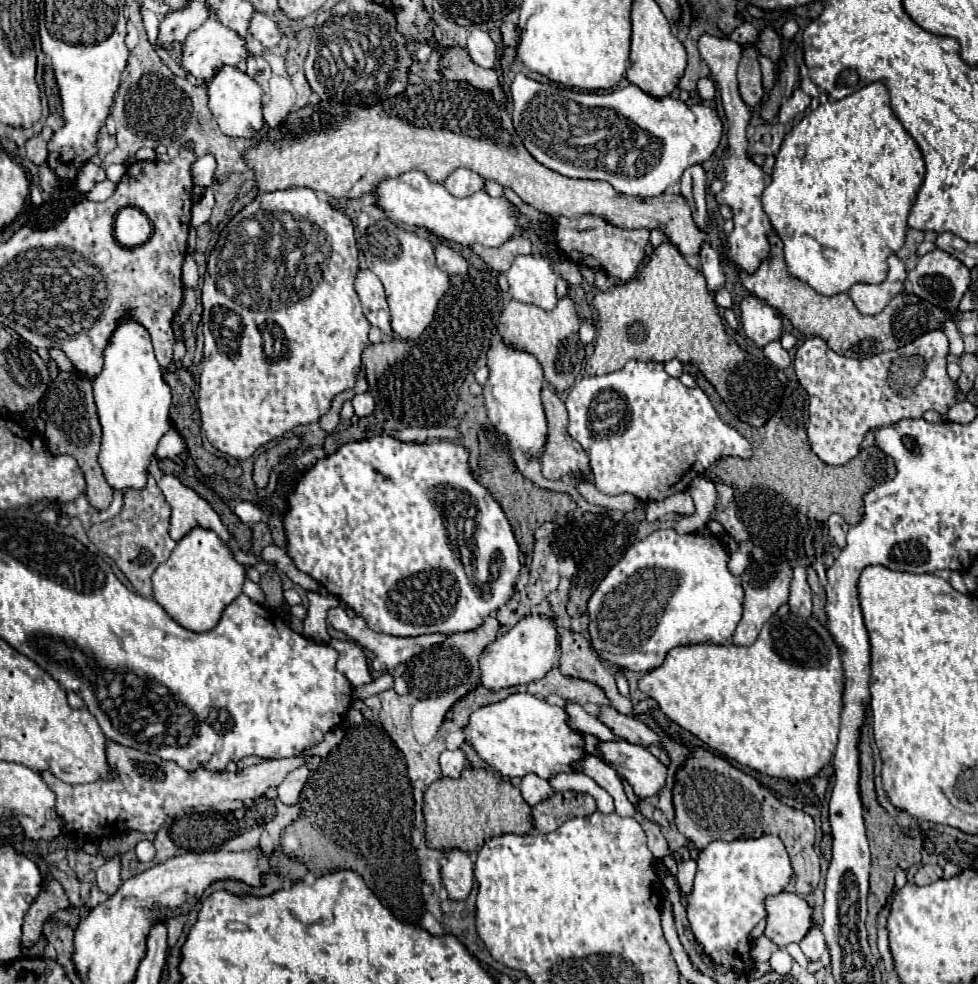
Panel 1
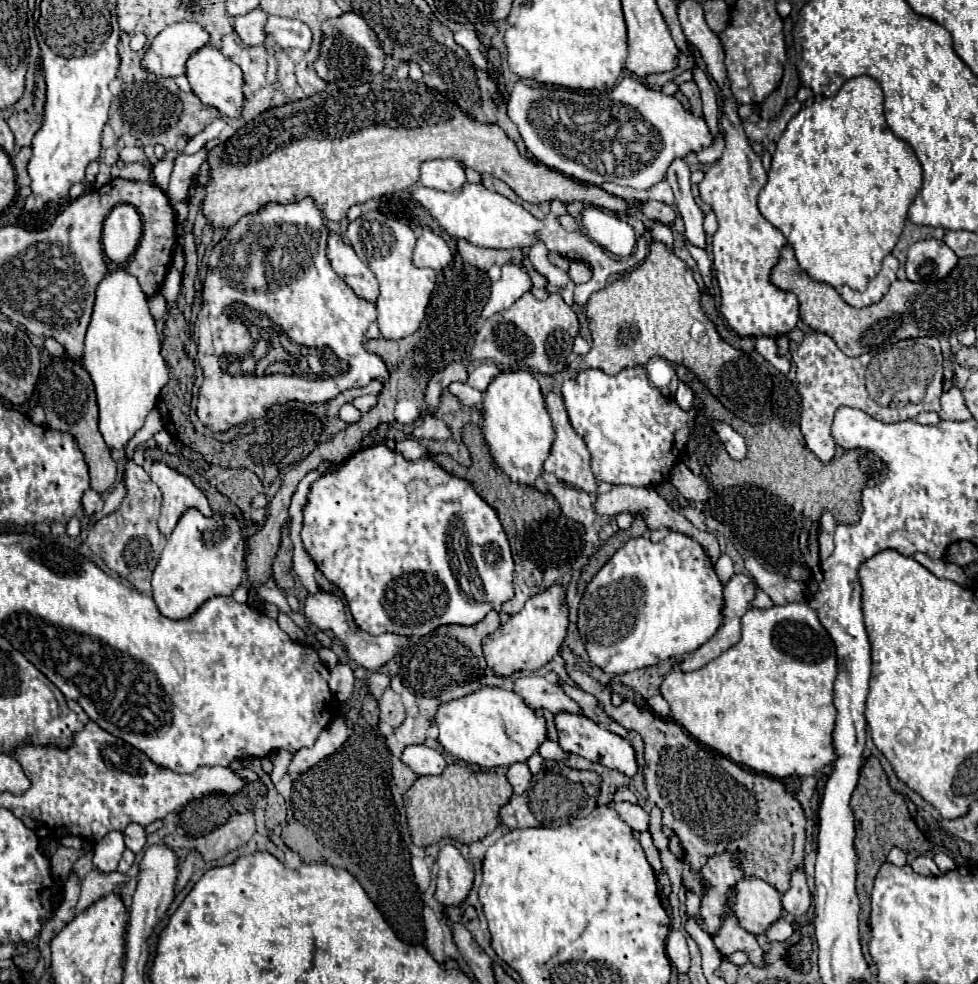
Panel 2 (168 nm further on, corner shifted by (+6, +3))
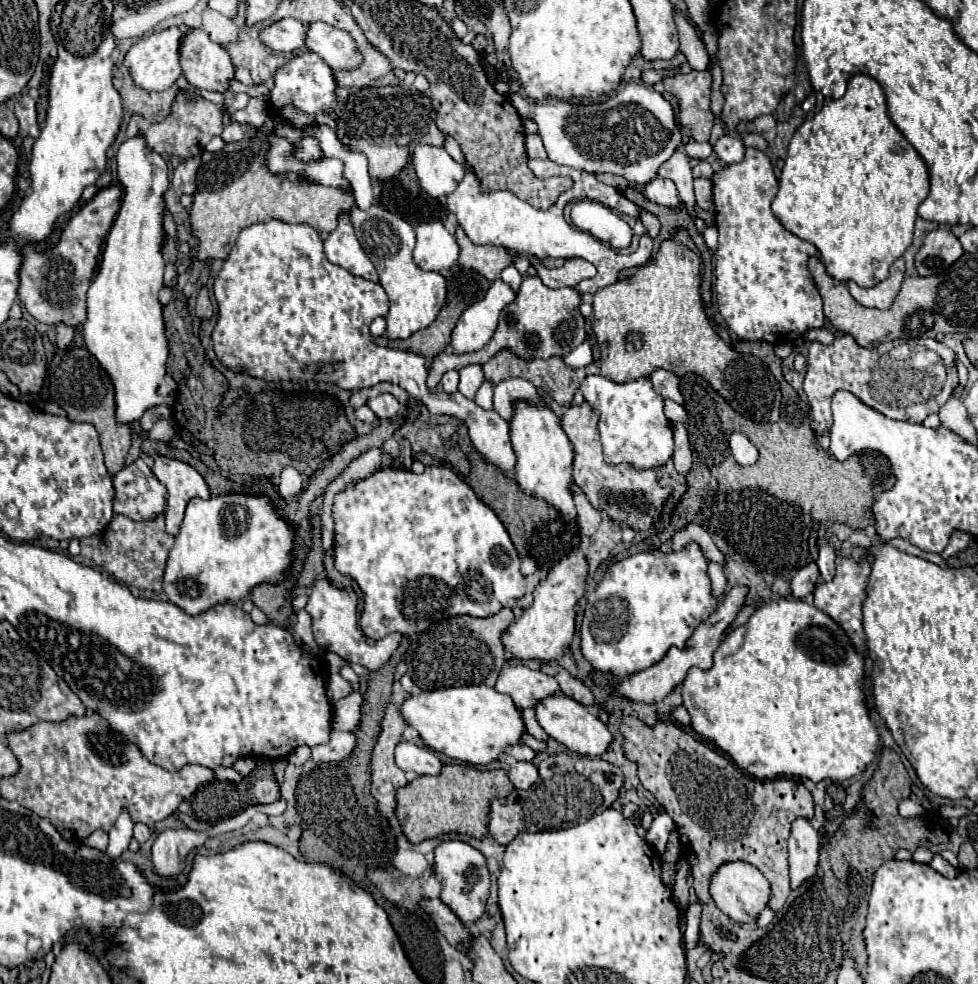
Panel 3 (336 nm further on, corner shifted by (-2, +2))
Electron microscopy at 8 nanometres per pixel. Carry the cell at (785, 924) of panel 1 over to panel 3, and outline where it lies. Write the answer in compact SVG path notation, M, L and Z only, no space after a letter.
M728 861L728 863L720 865L720 869L716 869L716 873L712 875L710 895L716 903L716 907L722 913L726 913L732 921L752 923L752 921L756 921L758 913L768 907L770 883L766 881L766 877L754 865L744 863L744 861Z

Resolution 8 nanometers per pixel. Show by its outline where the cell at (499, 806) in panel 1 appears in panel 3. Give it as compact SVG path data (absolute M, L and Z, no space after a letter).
M448 763L442 765L440 775L416 777L396 791L396 817L410 843L420 843L452 831L480 839L488 833L490 801L496 797L508 797L512 789L514 787L504 769L480 771L472 765Z

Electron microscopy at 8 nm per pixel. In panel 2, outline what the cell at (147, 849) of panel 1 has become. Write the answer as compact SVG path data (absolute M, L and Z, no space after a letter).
M130 824L126 830L124 830L124 840L126 840L126 846L138 854L144 850L146 846L146 834L144 834L144 828L138 826L138 824Z

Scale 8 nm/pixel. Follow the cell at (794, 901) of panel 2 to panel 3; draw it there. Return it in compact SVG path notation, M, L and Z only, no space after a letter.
M804 817L794 819L790 839L788 839L792 889L800 887L808 877L812 877L816 873L818 849L820 849L818 831L810 825L808 819L804 819Z

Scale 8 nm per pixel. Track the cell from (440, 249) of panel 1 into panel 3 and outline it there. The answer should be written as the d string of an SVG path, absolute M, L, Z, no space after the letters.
M440 221L416 227L414 261L424 271L444 271L458 261L458 243Z

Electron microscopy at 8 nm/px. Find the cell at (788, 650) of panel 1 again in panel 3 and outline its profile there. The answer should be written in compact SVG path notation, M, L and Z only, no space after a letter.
M778 599L772 601L764 607L760 607L758 611L752 613L752 617L748 619L748 623L744 623L742 627L738 627L736 631L732 631L730 635L724 637L724 641L720 643L720 647L714 653L714 663L708 671L702 671L698 667L692 667L682 683L682 697L684 697L684 707L688 709L690 717L692 717L692 729L712 741L716 747L720 747L726 755L732 757L732 761L746 771L750 777L756 777L758 781L768 781L768 779L776 779L776 777L806 777L814 783L830 779L830 781L846 781L854 775L860 775L862 771L866 771L866 767L874 761L876 751L880 747L880 735L878 735L878 727L874 725L872 719L872 705L868 701L866 689L864 689L864 655L858 653L858 649L852 645L850 637L846 635L846 631L832 621L832 617L828 617L824 611L816 609L814 605L802 601L802 599Z

